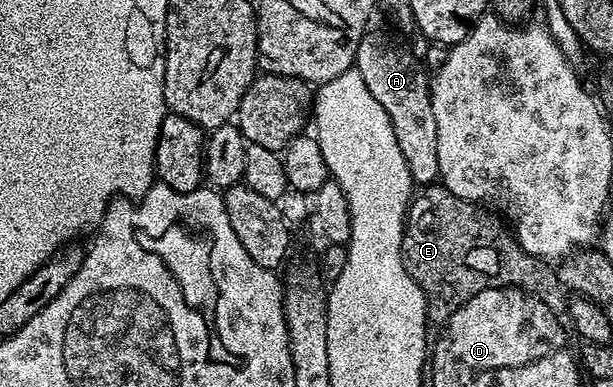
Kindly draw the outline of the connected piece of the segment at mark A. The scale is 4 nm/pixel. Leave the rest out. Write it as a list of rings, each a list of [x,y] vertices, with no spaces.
[[[366,32],[358,44],[354,67],[374,100],[390,116],[398,149],[410,168],[410,176],[417,187],[431,186],[439,179],[438,123],[435,122],[429,77],[419,61],[406,50],[394,44],[386,35]]]

